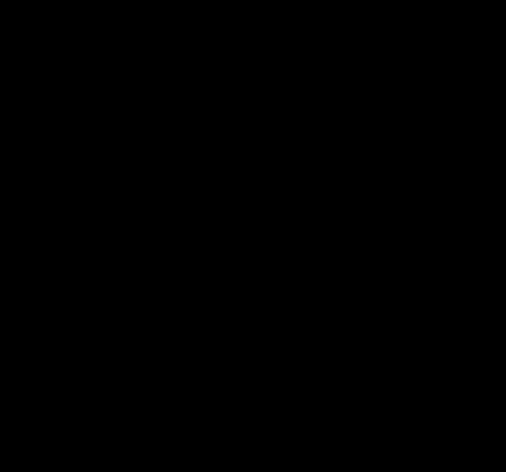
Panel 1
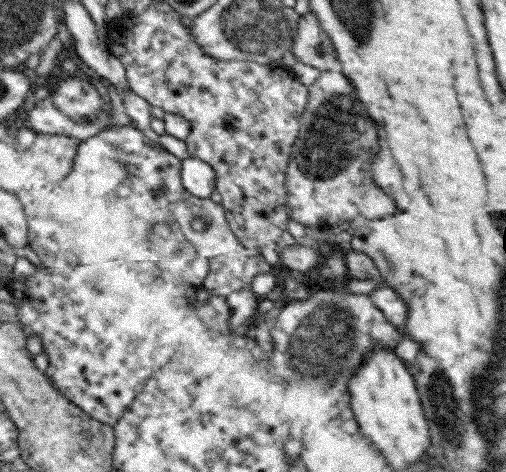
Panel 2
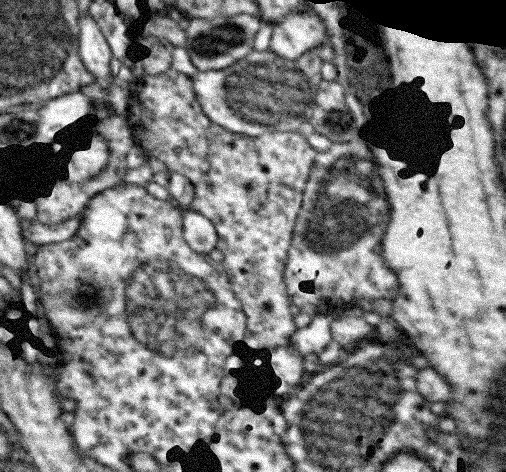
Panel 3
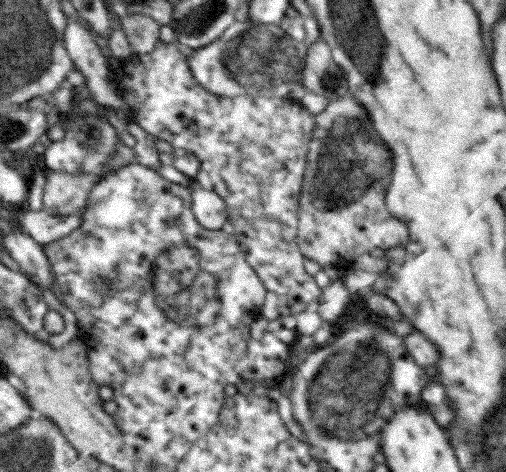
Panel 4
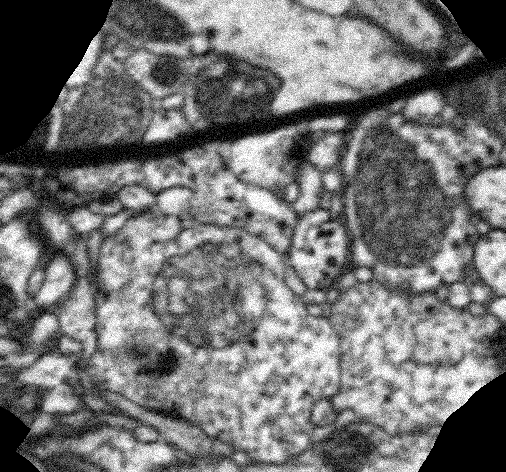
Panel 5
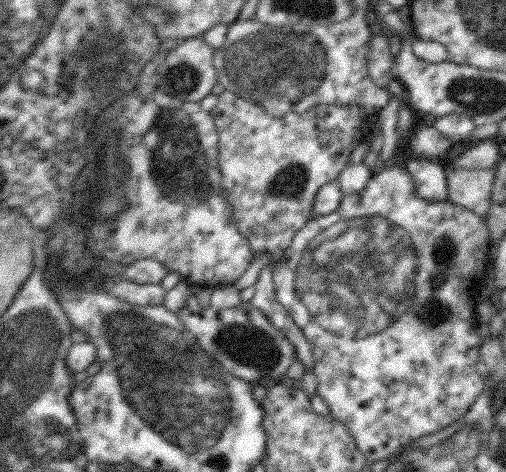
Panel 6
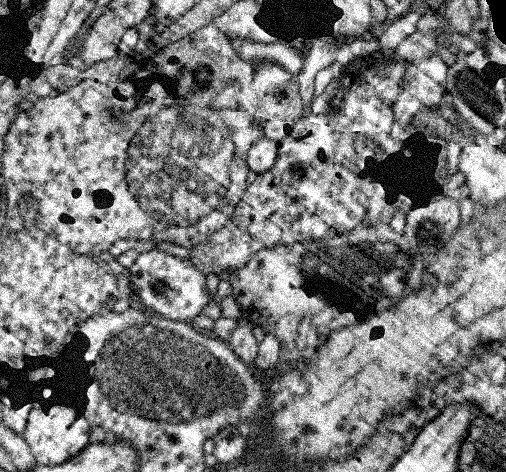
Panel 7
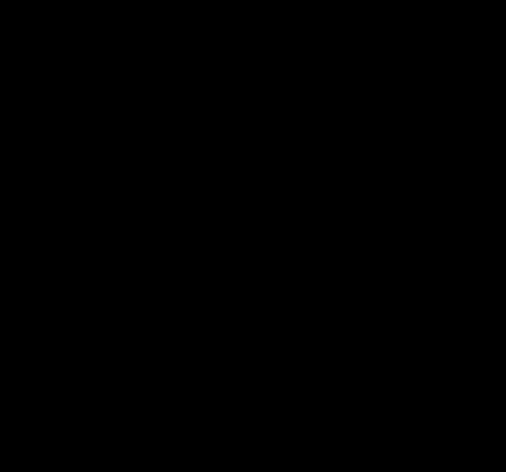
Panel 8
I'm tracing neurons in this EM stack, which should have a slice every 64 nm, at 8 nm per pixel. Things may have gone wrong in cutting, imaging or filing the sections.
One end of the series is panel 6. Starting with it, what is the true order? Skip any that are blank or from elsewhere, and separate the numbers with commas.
6, 7, 5, 3, 4, 2

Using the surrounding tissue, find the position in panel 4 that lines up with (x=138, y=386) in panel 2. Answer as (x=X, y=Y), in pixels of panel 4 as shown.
(x=183, y=449)

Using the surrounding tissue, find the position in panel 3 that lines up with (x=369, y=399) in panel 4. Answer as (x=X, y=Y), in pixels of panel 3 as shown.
(x=367, y=428)

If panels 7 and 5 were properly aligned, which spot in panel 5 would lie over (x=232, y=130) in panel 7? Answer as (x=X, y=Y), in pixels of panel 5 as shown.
(x=152, y=264)

